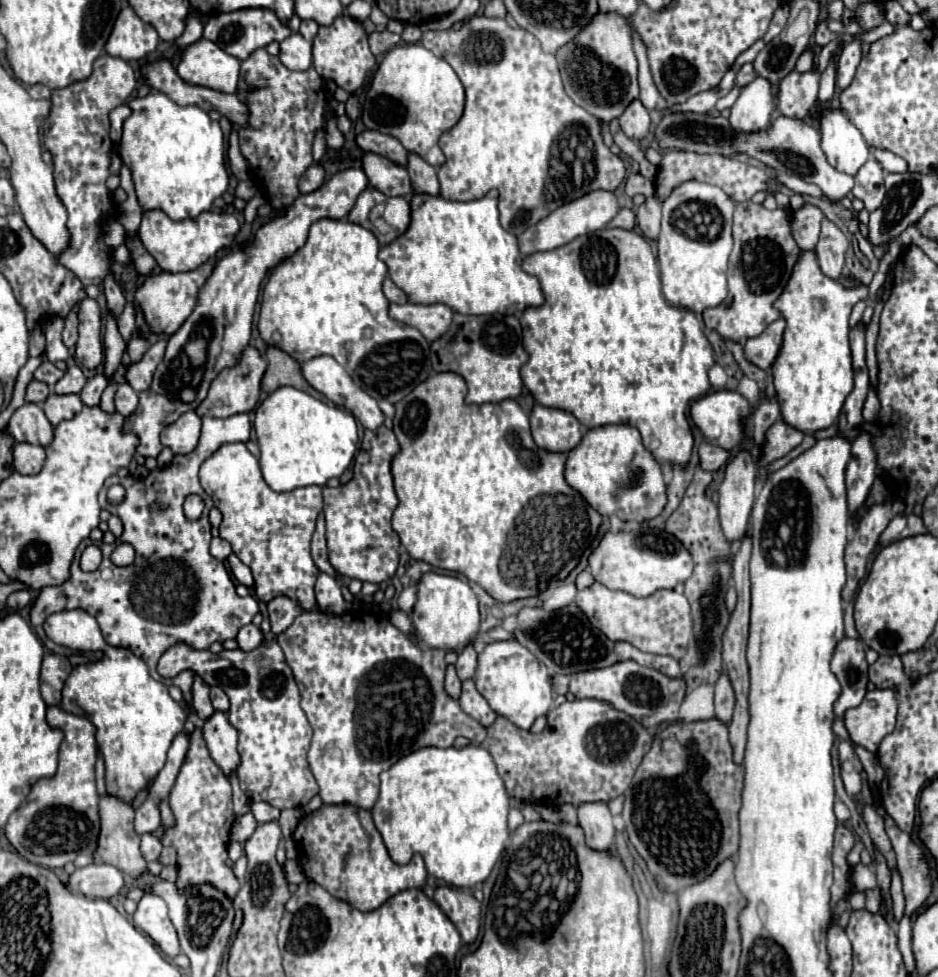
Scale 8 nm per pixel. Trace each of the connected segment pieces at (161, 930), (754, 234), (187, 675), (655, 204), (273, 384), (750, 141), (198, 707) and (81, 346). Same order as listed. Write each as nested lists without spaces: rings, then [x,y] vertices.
[[[145,891],[137,903],[137,911],[133,913],[133,923],[137,929],[145,931],[167,957],[175,957],[181,953],[177,931],[169,919],[167,903]]]
[[[751,201],[735,205],[733,241],[735,247],[731,251],[727,269],[729,297],[721,305],[705,309],[703,319],[705,325],[715,329],[723,339],[743,341],[757,337],[767,327],[767,323],[773,323],[779,317],[779,311],[773,309],[773,303],[785,289],[801,249],[791,235],[787,211],[769,211],[763,205],[755,205]]]
[[[183,671],[183,673],[179,673],[175,679],[169,679],[169,681],[161,679],[161,681],[167,683],[167,685],[177,685],[177,687],[183,691],[183,699],[185,699],[187,703],[191,701],[191,681],[193,681],[191,671]]]
[[[649,197],[643,205],[639,205],[637,225],[647,239],[657,239],[661,229],[661,203],[655,197]]]
[[[267,347],[265,353],[267,359],[267,371],[261,379],[261,389],[265,393],[273,393],[275,389],[283,387],[283,385],[291,385],[295,389],[307,391],[313,397],[321,397],[301,375],[301,367],[295,359],[291,359],[285,351],[277,349],[277,347]]]
[[[663,113],[659,125],[655,127],[655,141],[659,143],[661,149],[681,149],[699,155],[725,155],[725,157],[747,155],[775,169],[777,173],[791,175],[793,171],[807,183],[819,185],[831,203],[839,203],[853,187],[851,175],[841,173],[827,163],[827,157],[821,149],[817,127],[803,119],[775,115],[775,119],[771,119],[771,123],[763,131],[743,135],[741,131],[735,131],[729,119],[725,119],[723,115],[711,117],[709,113]]]
[[[195,677],[195,683],[193,683],[193,709],[195,709],[197,717],[203,721],[215,713],[211,701],[209,701],[209,685],[201,677]]]
[[[91,297],[79,301],[79,341],[77,341],[77,361],[95,369],[103,363],[103,343],[101,343],[101,309]]]

